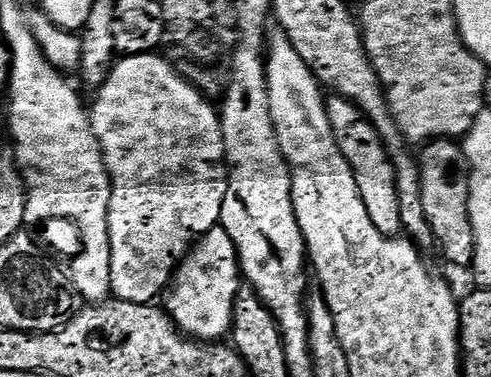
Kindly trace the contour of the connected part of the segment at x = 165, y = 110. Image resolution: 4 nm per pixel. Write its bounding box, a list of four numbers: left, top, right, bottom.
[89,53,228,304]

